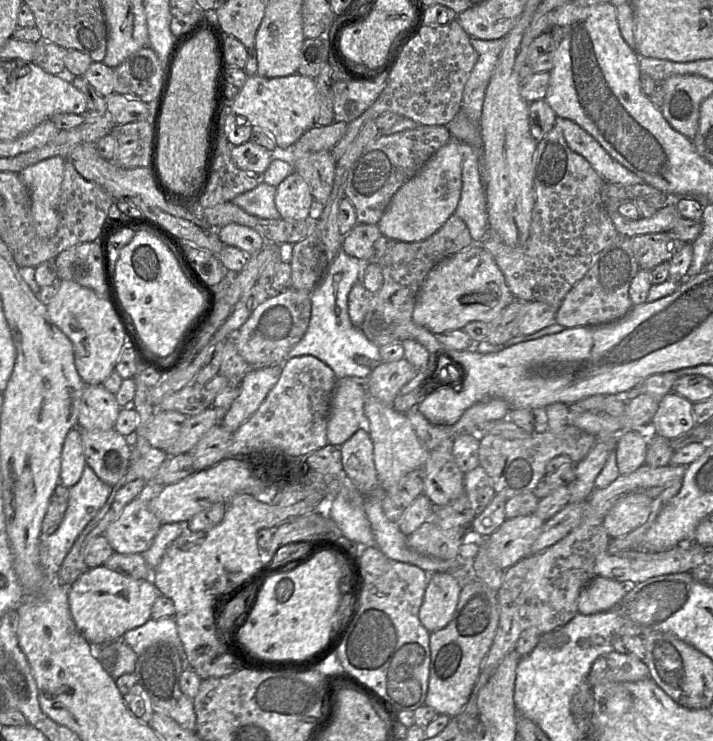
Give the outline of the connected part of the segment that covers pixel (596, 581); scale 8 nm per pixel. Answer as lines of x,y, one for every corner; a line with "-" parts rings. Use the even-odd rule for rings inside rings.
596,576
582,589
578,611
584,615
608,611
623,599
628,588
623,582

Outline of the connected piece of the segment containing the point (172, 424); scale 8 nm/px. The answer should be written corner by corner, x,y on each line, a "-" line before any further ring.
156,411
147,432
150,445
160,450
168,449
177,439
186,415
177,411

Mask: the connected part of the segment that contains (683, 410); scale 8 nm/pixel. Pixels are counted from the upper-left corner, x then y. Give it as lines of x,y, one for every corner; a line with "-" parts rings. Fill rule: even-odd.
669,393
658,402
650,427
655,435
673,439
696,425
693,403
676,393

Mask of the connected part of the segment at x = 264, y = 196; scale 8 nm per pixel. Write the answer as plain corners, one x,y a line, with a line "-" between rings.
264,181
252,190
242,193
232,200
232,203
247,213
264,219
281,219
275,205
276,187

